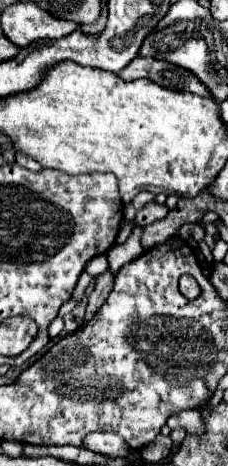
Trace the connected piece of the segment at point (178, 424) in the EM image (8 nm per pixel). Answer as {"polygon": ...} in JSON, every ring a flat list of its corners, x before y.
{"polygon":[[183,410,175,416,171,416,171,420,167,420,167,426,171,430,175,428,183,428,187,432,187,436,205,436,207,434,207,428,205,428,205,420,201,416,199,410]]}

